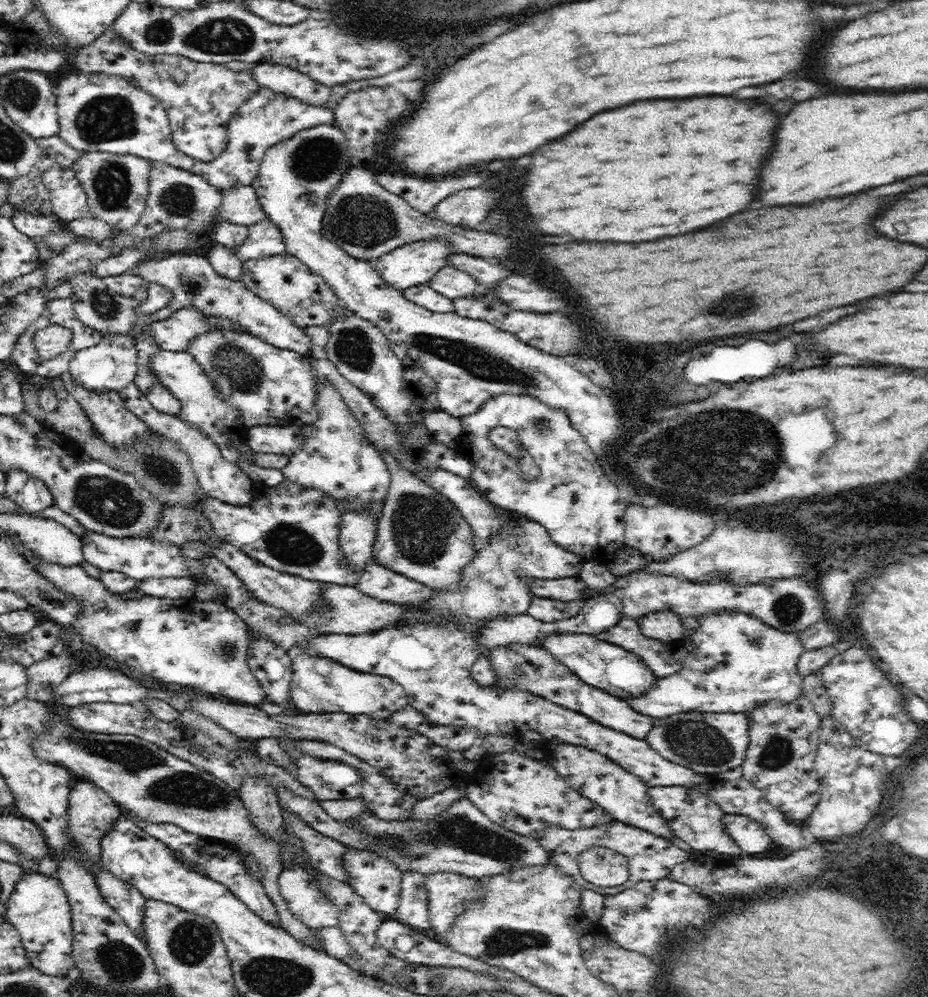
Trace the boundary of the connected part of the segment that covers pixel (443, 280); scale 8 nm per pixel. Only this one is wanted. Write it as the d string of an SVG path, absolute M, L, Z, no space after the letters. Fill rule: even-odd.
M452 265L440 269L428 283L434 290L441 292L451 301L478 294L481 291L481 285L473 274Z

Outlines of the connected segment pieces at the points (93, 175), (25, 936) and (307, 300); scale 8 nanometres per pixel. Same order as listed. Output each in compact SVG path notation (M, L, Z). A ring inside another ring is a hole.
M92 151L72 166L87 192L87 201L94 217L109 222L119 230L128 230L144 212L149 197L149 178L155 161L134 154L112 154Z
M24 874L14 889L8 910L4 914L14 925L27 962L46 974L67 976L68 970L75 968L72 957L73 913L72 907L58 876Z
M294 254L246 259L239 280L246 283L256 296L275 306L283 315L288 315L303 329L312 325L326 327L342 304L336 291L326 280Z

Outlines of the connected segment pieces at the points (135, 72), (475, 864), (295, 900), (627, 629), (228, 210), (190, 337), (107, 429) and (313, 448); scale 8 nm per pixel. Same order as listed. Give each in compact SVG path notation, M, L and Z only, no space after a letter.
M108 27L92 45L71 54L70 63L75 66L73 68L76 68L76 72L120 77L123 81L160 101L171 119L171 127L174 127L173 141L177 143L177 147L192 158L206 162L218 158L218 155L226 148L226 124L230 121L230 117L262 88L261 83L254 76L253 69L230 70L224 62L198 62L182 54L148 54L138 51L138 48L126 42L114 27Z
M463 798L454 805L449 811L438 816L437 819L431 821L422 821L419 823L412 823L412 821L383 821L374 815L366 817L364 820L356 822L365 826L370 832L379 832L380 834L397 834L397 838L401 838L404 842L410 842L416 851L420 851L421 857L414 861L402 860L402 857L386 856L397 863L401 870L417 870L425 875L434 870L448 870L457 871L466 876L487 879L490 877L502 877L505 874L512 874L520 869L532 869L540 866L548 868L552 863L550 860L550 853L543 848L543 846L532 836L528 834L520 834L515 830L508 830L504 826L500 826L492 822L476 805L468 798Z
M284 869L279 873L277 883L278 896L286 903L286 909L303 925L314 932L337 926L334 907L320 897L302 869Z
M624 614L616 626L598 633L597 637L637 654L659 678L682 670L689 653L682 638L676 640L650 638L644 633L638 620Z
M232 184L219 190L219 221L246 225L258 222L265 214L253 185Z
M193 303L178 307L170 318L153 322L154 338L167 351L189 352L197 338L216 331L236 333L238 336L253 335L252 330L233 322L228 315L206 314Z
M65 372L60 376L66 385L67 390L82 405L90 420L94 423L95 429L114 446L126 447L132 439L138 438L139 435L146 434L148 426L138 417L134 416L124 405L122 399L115 390L90 390L88 387L82 386L77 382L73 382L71 374Z
M318 376L320 386L321 417L313 425L303 425L307 436L304 449L294 455L283 469L285 479L304 484L306 487L320 487L330 492L334 499L360 499L378 502L387 497L391 483L391 471L384 456L380 455L362 434L352 413L344 401L338 397L338 391Z

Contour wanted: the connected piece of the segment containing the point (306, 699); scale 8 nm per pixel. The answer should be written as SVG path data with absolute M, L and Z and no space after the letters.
M293 654L291 658L289 698L291 704L299 708L301 712L366 713L377 721L392 718L393 714L396 714L402 706L409 703L404 689L400 685L394 684L394 681L388 677L360 673L332 660L299 656L299 654Z

